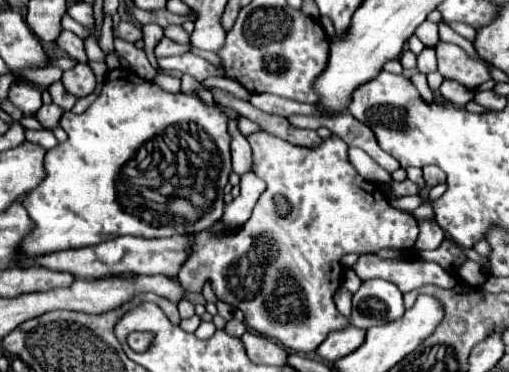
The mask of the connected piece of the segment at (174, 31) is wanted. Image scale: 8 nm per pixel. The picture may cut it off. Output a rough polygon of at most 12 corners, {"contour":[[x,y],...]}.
{"contour":[[181,25],[167,27],[165,37],[191,45],[189,33]]}

